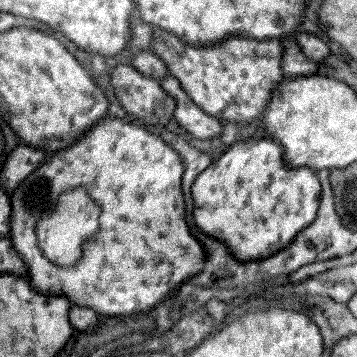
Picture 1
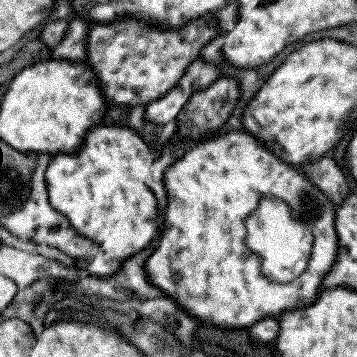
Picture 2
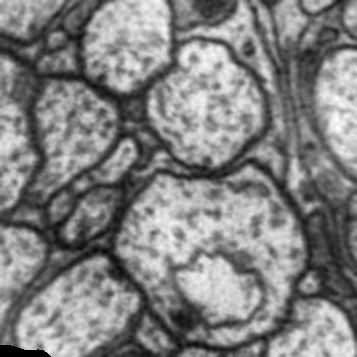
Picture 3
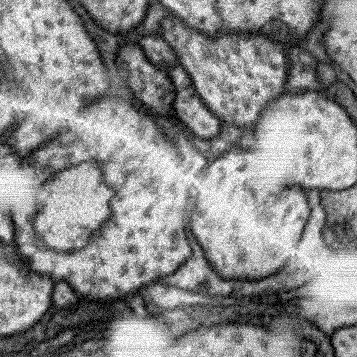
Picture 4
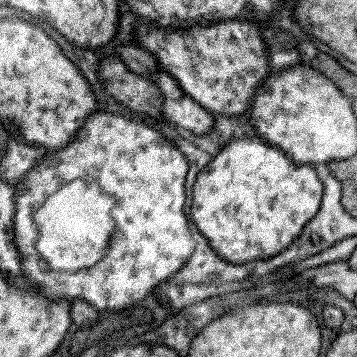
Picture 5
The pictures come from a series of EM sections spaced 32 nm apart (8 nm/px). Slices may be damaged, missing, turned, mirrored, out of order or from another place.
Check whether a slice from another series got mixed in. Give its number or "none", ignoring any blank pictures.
none

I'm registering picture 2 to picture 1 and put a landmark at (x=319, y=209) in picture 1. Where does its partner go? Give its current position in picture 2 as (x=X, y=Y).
(x=46, y=195)

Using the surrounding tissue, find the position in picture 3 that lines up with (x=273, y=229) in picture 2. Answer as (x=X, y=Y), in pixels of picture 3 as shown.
(x=209, y=285)

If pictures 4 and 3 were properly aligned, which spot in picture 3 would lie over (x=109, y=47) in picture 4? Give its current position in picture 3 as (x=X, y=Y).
(x=61, y=259)

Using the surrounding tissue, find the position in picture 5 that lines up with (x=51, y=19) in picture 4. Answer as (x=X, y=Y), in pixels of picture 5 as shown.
(x=29, y=50)

